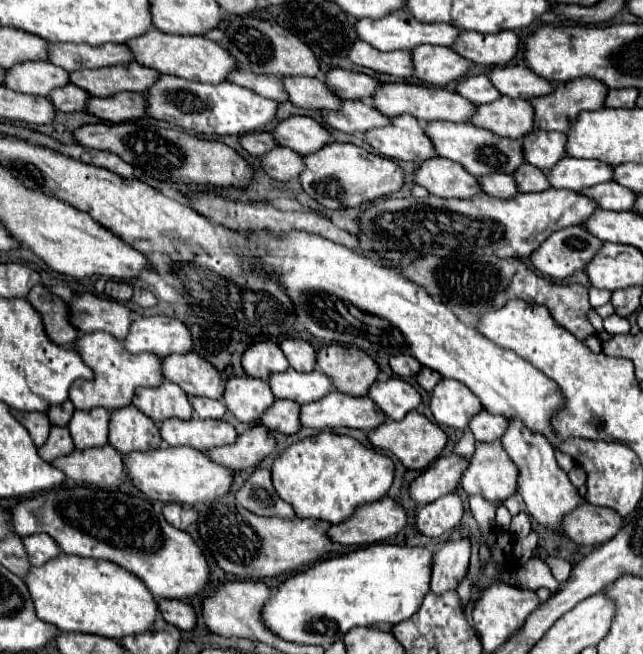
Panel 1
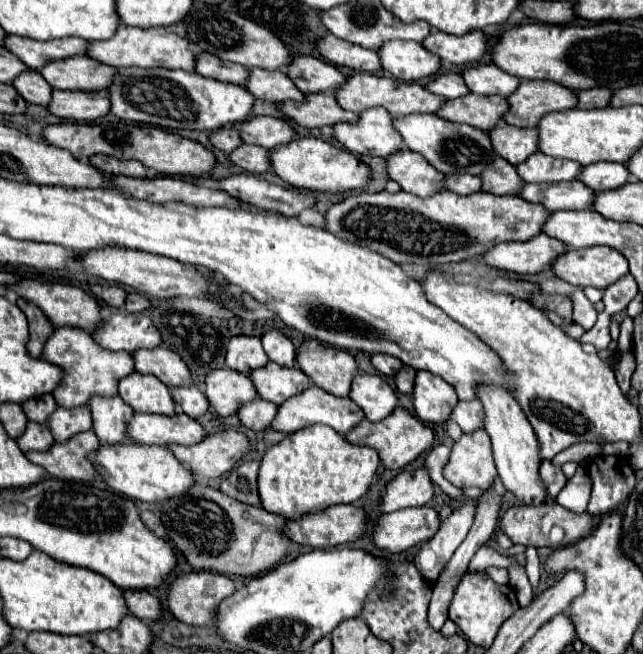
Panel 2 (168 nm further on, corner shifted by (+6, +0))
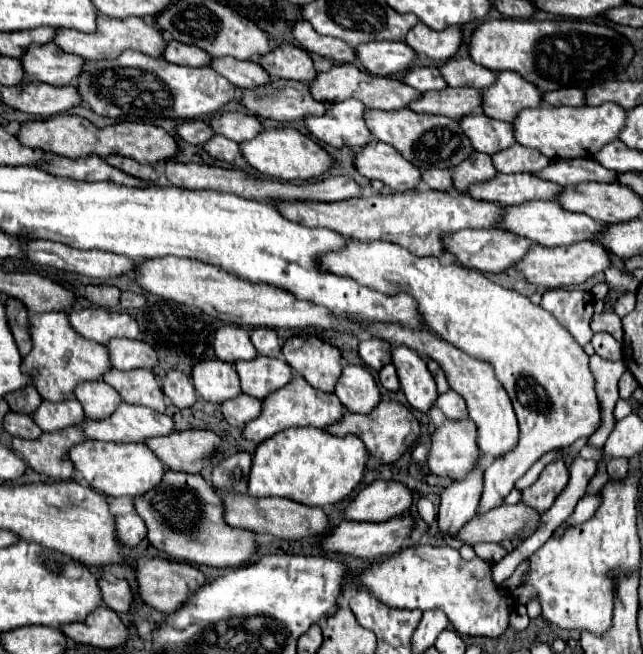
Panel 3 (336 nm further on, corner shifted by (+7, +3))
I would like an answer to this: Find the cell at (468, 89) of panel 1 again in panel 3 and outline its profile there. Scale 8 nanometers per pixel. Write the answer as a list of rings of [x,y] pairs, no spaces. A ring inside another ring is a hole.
[[[412,67],[404,79],[402,79],[406,85],[414,87],[416,91],[420,93],[426,93],[426,91],[440,91],[446,87],[446,81],[440,77],[438,69],[436,67]]]

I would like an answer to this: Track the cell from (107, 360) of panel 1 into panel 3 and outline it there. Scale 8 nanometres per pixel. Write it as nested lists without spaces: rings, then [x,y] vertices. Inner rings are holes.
[[[64,311],[30,315],[28,331],[32,337],[32,351],[22,361],[22,371],[32,377],[32,385],[40,391],[40,397],[46,401],[68,399],[74,393],[74,387],[82,381],[98,381],[110,369],[108,351],[104,345],[80,337],[68,323]]]

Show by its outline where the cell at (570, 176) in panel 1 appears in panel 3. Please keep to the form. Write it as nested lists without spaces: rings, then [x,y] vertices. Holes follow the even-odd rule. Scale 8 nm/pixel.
[[[514,143],[512,147],[494,153],[492,163],[498,173],[536,173],[544,169],[550,159],[544,157],[540,151]]]

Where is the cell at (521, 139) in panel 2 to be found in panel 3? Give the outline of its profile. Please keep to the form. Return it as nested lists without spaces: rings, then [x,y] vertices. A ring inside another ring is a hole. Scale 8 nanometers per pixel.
[[[484,113],[466,115],[458,123],[460,123],[460,129],[472,141],[472,147],[476,151],[480,151],[480,153],[492,155],[494,151],[506,149],[506,147],[510,147],[510,145],[516,143],[510,123],[490,119]]]

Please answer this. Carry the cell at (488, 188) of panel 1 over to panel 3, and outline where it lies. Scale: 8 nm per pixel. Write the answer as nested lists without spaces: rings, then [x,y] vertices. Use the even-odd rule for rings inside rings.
[[[436,167],[422,171],[422,183],[428,185],[430,189],[436,189],[436,191],[448,191],[454,187],[450,171],[448,169],[436,169]]]

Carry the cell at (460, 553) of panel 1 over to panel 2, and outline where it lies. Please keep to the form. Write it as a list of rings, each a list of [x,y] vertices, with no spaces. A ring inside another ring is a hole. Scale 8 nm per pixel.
[[[465,502],[465,506],[457,508],[447,520],[443,520],[437,534],[419,548],[415,566],[425,580],[435,582],[439,578],[449,558],[453,556],[453,552],[459,548],[469,528],[473,526],[473,516],[475,516],[473,504]]]

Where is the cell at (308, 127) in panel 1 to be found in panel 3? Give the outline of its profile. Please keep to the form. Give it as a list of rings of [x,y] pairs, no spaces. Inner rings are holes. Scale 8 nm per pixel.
[[[216,113],[210,117],[208,125],[216,135],[224,135],[236,143],[242,143],[246,139],[252,139],[262,131],[260,121],[254,115],[248,113]]]

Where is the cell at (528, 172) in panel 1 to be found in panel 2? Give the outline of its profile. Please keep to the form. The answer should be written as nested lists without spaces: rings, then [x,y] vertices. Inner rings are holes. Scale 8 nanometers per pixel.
[[[495,158],[483,172],[483,192],[491,192],[491,194],[519,194],[523,182],[521,176],[517,174],[515,166],[505,162],[503,158]]]

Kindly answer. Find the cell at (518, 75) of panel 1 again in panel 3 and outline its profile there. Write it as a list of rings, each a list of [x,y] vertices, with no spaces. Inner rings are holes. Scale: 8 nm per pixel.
[[[450,59],[438,67],[440,75],[448,87],[474,87],[484,89],[496,81],[496,75],[482,65],[476,65],[472,59]]]

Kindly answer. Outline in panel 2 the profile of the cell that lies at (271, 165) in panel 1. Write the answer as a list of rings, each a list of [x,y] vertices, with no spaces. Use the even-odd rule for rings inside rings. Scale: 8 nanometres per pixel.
[[[243,144],[237,150],[233,150],[229,154],[231,162],[235,162],[237,166],[245,168],[251,174],[265,174],[271,170],[271,162],[269,162],[269,150],[261,148],[261,146],[253,146],[253,144]]]

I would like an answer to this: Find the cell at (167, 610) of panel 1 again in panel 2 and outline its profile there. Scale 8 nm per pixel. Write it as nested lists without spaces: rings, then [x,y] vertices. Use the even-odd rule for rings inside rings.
[[[135,590],[135,592],[125,592],[125,600],[127,600],[127,606],[129,610],[143,618],[143,620],[161,620],[161,614],[163,614],[163,608],[161,608],[161,602],[157,596],[153,596],[151,592],[147,590]]]

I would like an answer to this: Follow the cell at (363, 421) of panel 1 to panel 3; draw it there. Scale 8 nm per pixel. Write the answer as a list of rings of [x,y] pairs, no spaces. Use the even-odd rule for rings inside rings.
[[[294,375],[288,385],[284,385],[280,391],[274,391],[272,395],[268,395],[268,399],[262,401],[260,415],[254,421],[250,421],[246,427],[242,427],[242,437],[248,441],[254,441],[254,443],[262,443],[264,439],[276,435],[278,431],[284,431],[288,427],[326,429],[328,425],[336,423],[342,417],[342,411],[344,411],[344,407],[340,405],[336,395],[314,389],[312,385],[306,383],[304,377]]]

